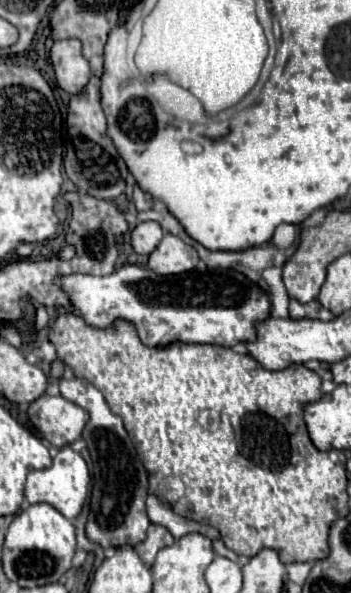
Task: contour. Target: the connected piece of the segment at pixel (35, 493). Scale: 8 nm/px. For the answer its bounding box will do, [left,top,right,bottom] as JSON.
[25,446,89,520]

